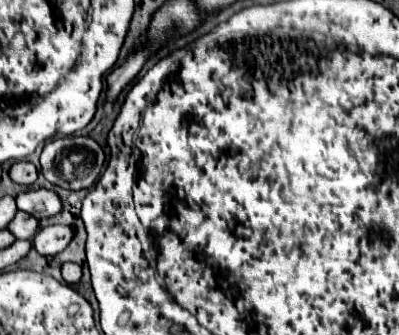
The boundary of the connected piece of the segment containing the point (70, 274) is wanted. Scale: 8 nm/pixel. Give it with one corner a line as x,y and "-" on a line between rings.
64,263
62,265
62,279
66,283
76,283
76,281
80,281
80,277
82,277
80,265
76,265
76,263

